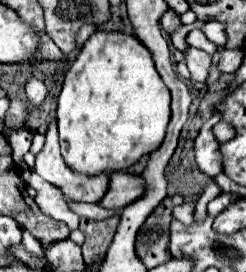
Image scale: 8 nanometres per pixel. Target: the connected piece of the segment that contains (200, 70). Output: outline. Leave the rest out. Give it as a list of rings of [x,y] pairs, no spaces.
[[[192,46],[184,52],[184,56],[186,56],[186,66],[192,74],[192,80],[194,82],[206,82],[208,68],[210,68],[210,56],[204,54],[202,50],[192,48]]]

